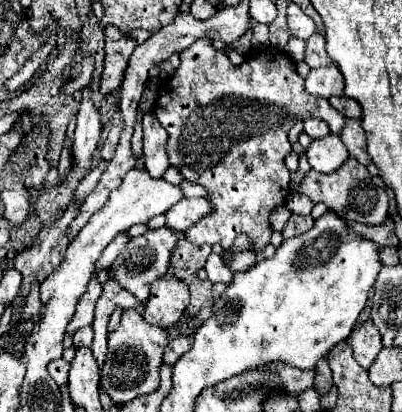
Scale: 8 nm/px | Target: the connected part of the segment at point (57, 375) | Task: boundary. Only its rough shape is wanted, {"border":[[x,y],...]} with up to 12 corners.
{"border":[[63,358],[49,362],[49,376],[63,386],[69,362]]}

